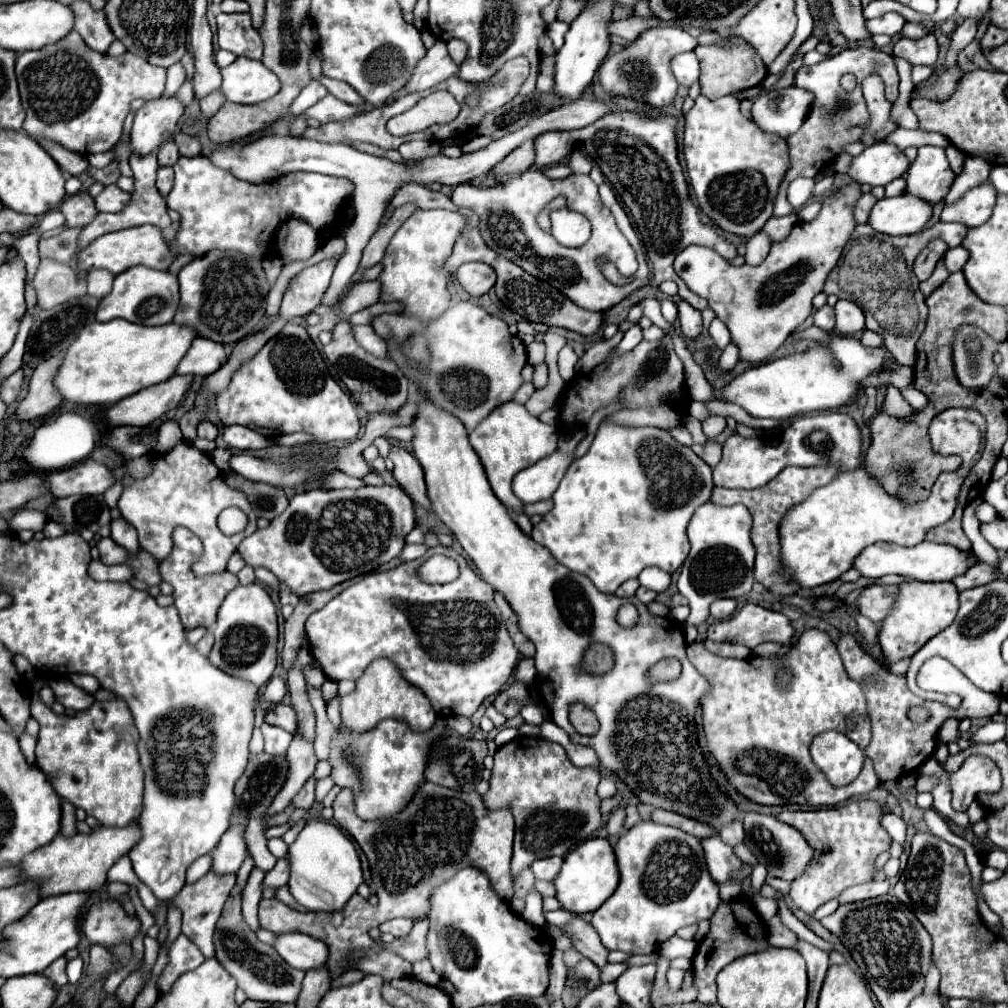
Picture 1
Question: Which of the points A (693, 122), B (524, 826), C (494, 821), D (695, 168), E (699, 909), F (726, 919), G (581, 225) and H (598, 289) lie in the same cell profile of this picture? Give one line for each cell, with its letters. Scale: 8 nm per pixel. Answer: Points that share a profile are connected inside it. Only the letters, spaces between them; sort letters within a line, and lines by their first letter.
A D
B
C
E
F
G
H

